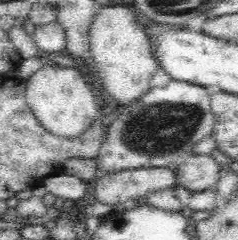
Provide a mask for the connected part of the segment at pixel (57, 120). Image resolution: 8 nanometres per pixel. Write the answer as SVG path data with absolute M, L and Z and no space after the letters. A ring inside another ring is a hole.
M48 61L43 62L43 66L29 75L26 82L26 102L33 110L35 117L41 123L45 130L53 135L63 137L75 137L82 131L85 131L92 125L92 121L99 116L99 105L93 96L93 88L91 88L90 79L81 67L61 67Z

